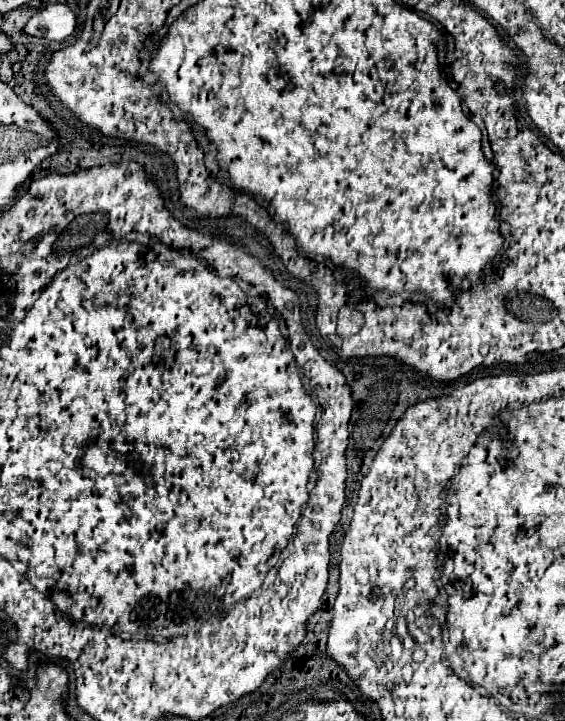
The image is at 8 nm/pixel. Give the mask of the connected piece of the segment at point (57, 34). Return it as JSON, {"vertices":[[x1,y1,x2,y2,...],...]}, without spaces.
{"vertices":[[54,3,38,11,28,23,26,33,36,37,48,37,52,41,66,39,76,27,76,15,62,3]]}

